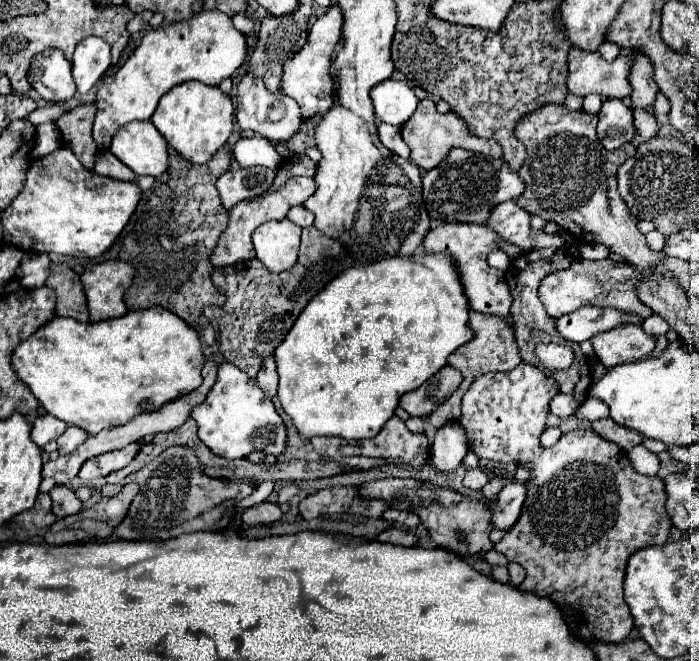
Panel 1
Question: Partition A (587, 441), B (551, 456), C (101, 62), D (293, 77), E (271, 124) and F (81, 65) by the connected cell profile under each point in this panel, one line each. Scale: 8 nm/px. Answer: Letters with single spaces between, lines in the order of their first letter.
A B
C F
D
E

